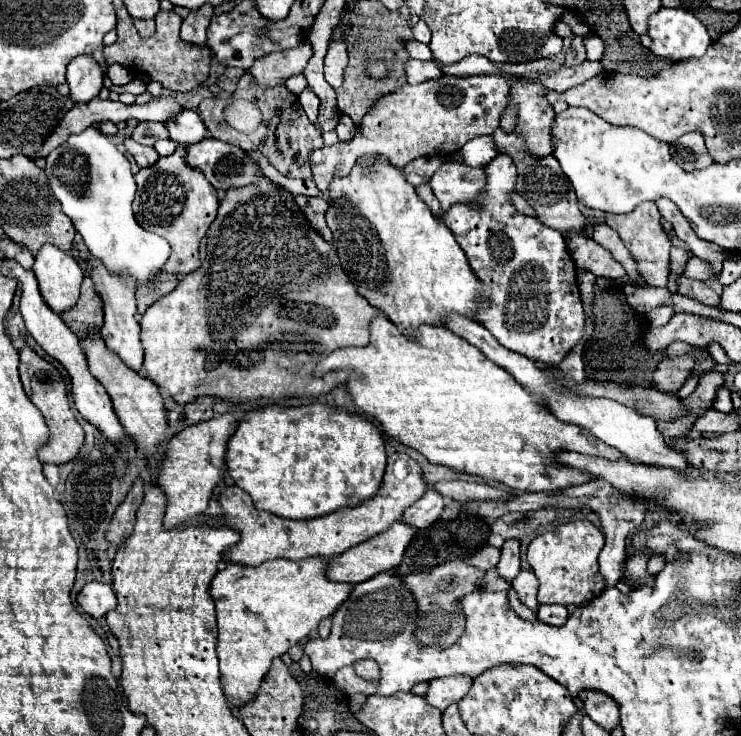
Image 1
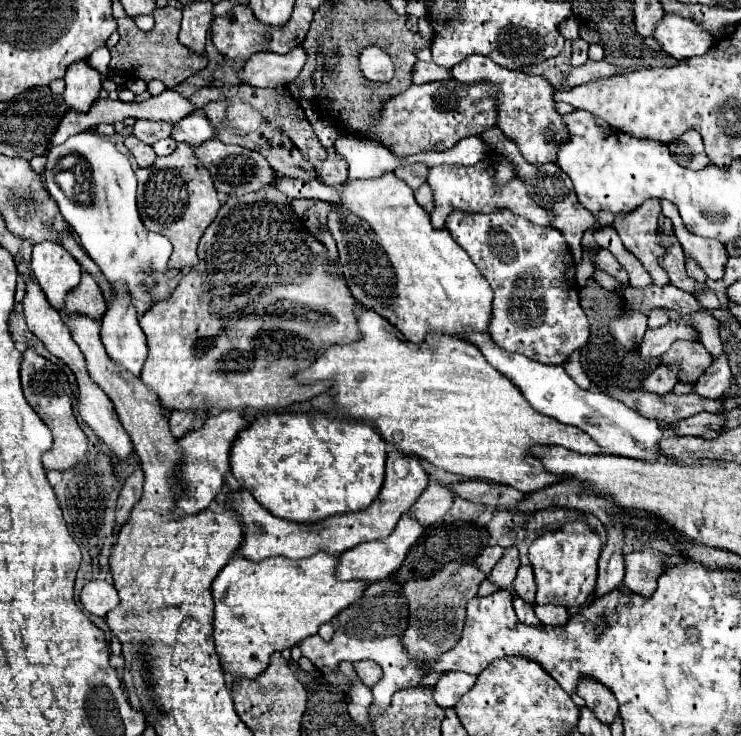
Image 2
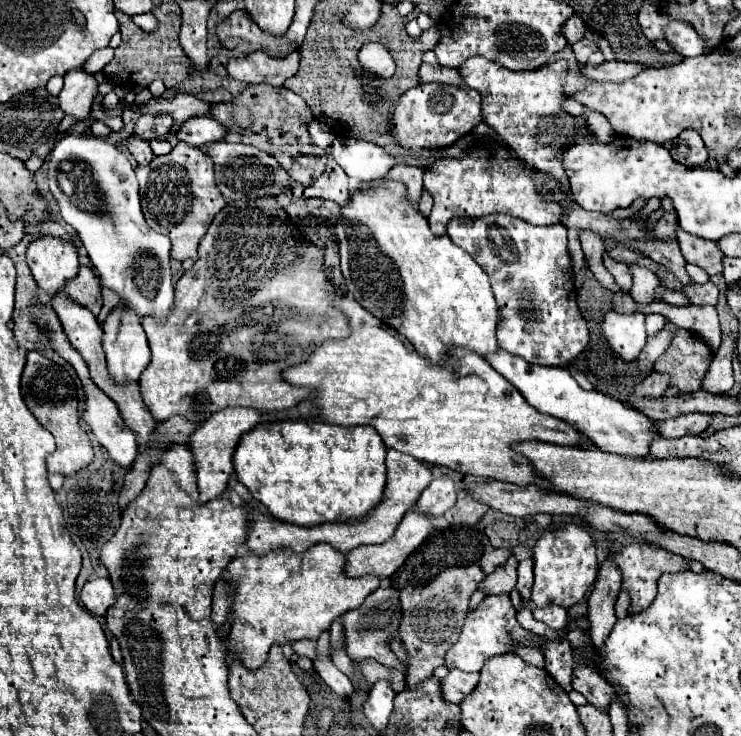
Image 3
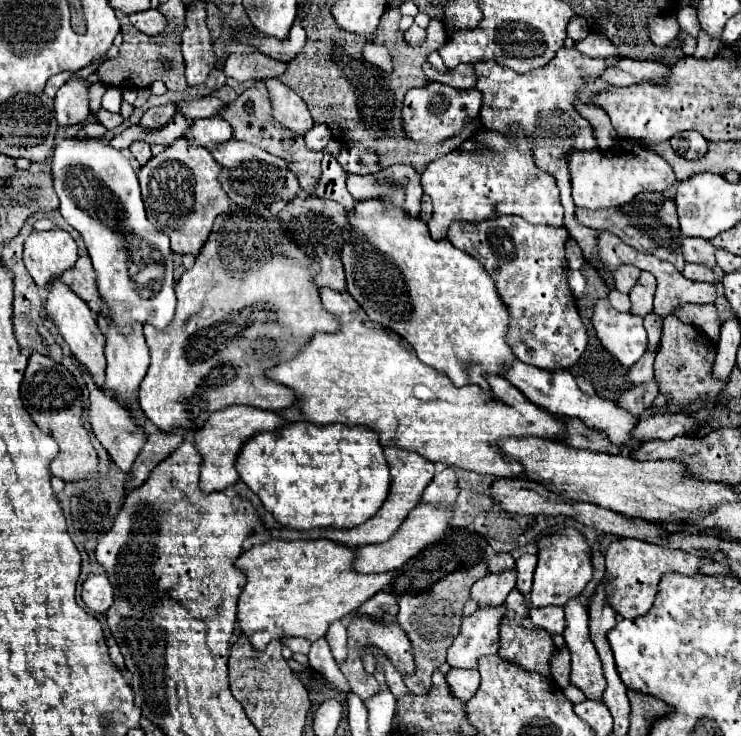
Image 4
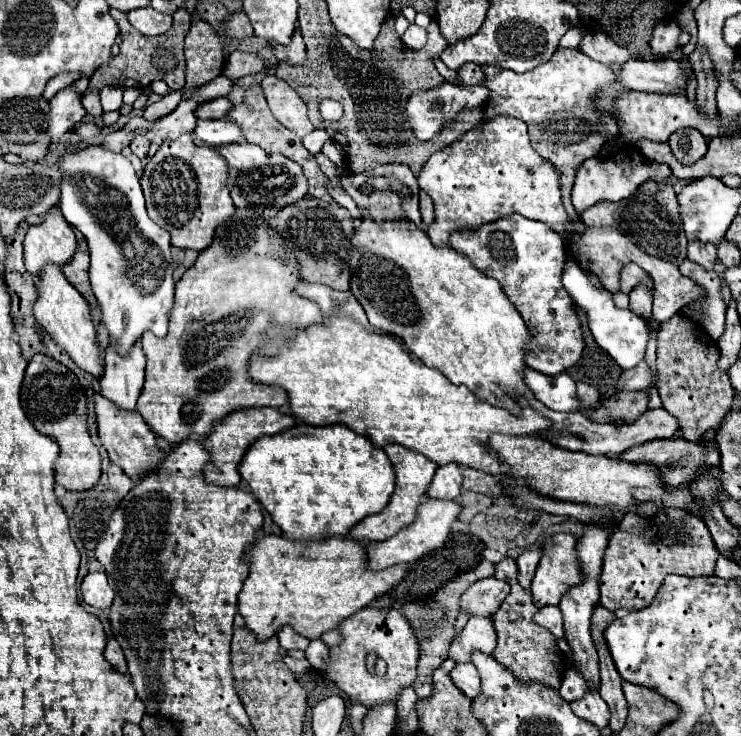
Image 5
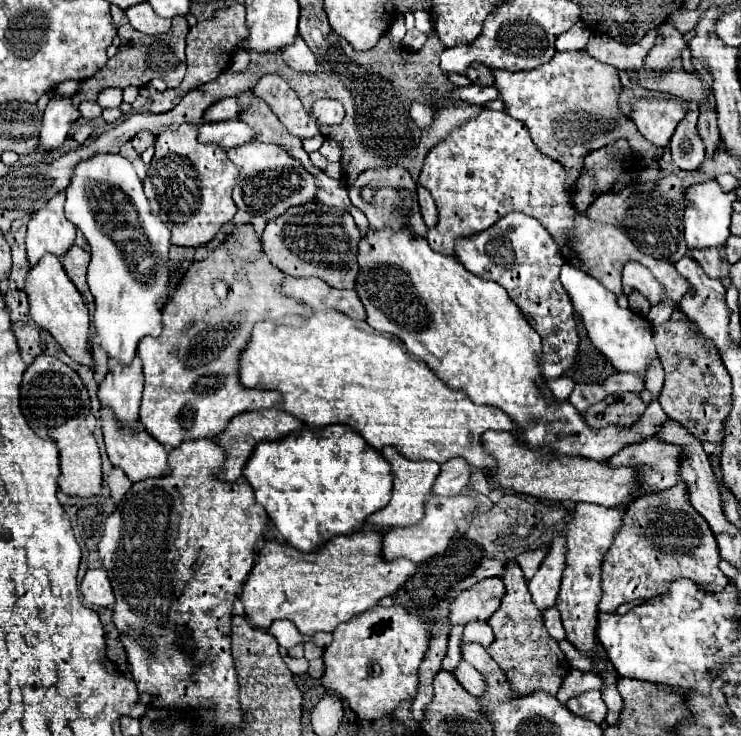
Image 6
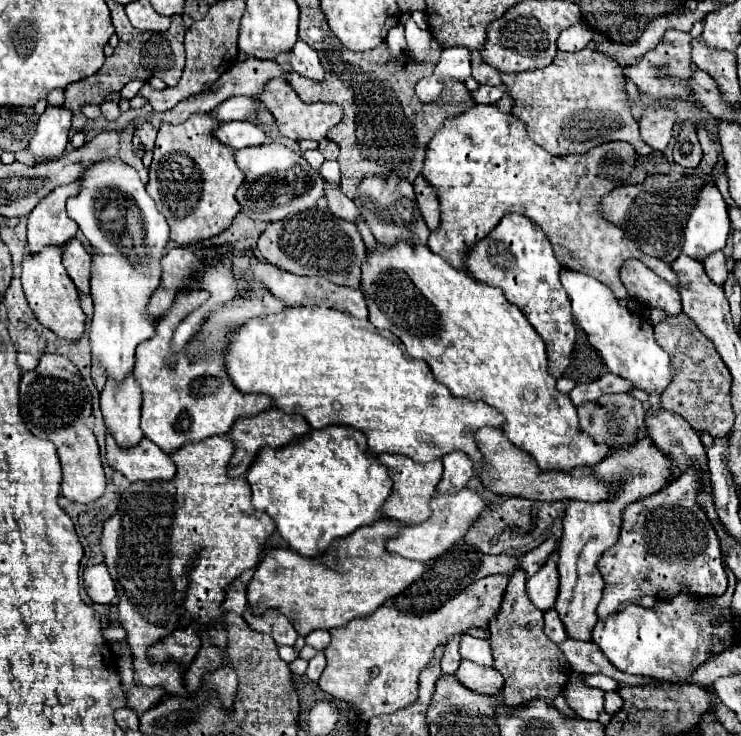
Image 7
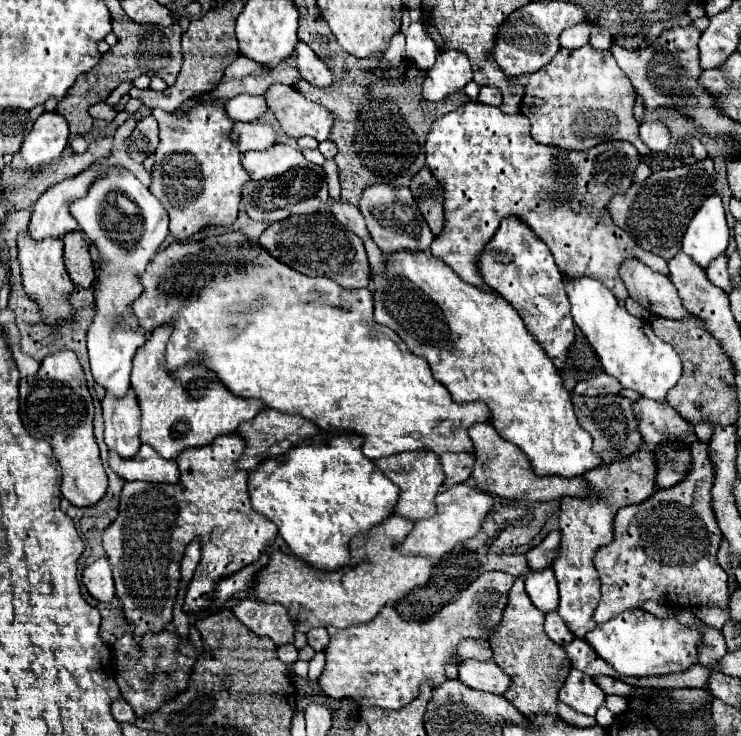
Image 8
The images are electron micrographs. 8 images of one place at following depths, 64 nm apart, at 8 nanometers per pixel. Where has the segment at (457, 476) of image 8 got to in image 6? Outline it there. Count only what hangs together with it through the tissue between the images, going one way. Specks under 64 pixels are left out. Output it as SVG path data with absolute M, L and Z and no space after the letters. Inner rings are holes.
M450 458L434 482L432 492L438 496L456 496L464 492L470 482L470 464L464 458Z

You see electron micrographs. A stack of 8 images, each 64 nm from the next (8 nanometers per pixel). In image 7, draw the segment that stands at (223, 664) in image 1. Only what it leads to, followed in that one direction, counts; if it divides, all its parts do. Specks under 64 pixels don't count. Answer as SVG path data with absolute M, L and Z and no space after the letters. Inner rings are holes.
M382 518L368 528L358 528L356 532L352 532L352 536L348 536L348 540L340 540L340 544L336 544L336 548L332 548L332 556L324 556L324 560L304 560L302 556L298 556L292 550L272 548L264 554L262 562L258 564L254 576L248 584L248 604L256 612L264 612L266 608L278 608L282 614L292 616L292 626L302 636L310 634L316 628L330 630L330 628L346 626L354 618L366 618L366 616L374 614L386 600L396 598L410 584L418 582L426 572L424 562L408 560L408 558L402 558L402 556L386 550L386 542L392 536L396 536L404 526L406 524L402 524L398 520Z

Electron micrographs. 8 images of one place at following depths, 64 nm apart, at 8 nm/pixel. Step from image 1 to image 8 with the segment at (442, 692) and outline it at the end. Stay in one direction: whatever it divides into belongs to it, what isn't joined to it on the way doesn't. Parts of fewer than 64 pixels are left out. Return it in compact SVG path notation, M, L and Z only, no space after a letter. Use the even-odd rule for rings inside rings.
M464 660L458 670L460 682L464 682L470 688L492 692L492 694L504 694L510 688L510 678L502 672L502 668L496 662L480 662L480 660Z

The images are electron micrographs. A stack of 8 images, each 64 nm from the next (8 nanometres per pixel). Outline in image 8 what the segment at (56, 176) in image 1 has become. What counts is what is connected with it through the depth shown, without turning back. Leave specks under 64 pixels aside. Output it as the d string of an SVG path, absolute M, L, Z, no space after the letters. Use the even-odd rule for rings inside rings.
M120 166L106 170L84 198L72 202L70 212L102 256L102 272L94 290L96 316L88 330L90 370L96 384L100 384L108 394L124 398L130 390L132 358L146 342L146 334L138 328L128 306L142 294L138 276L144 272L146 264L154 258L158 246L168 234L168 214L160 200L132 172Z

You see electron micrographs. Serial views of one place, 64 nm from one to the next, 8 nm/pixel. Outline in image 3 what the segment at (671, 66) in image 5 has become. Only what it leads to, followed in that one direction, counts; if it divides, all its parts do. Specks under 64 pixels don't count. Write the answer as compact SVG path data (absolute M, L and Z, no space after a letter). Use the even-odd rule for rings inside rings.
M604 62L602 66L594 68L594 66L582 66L582 74L590 76L592 80L598 82L626 82L634 76L638 76L640 72L644 72L648 66L644 64L634 64L634 62Z

